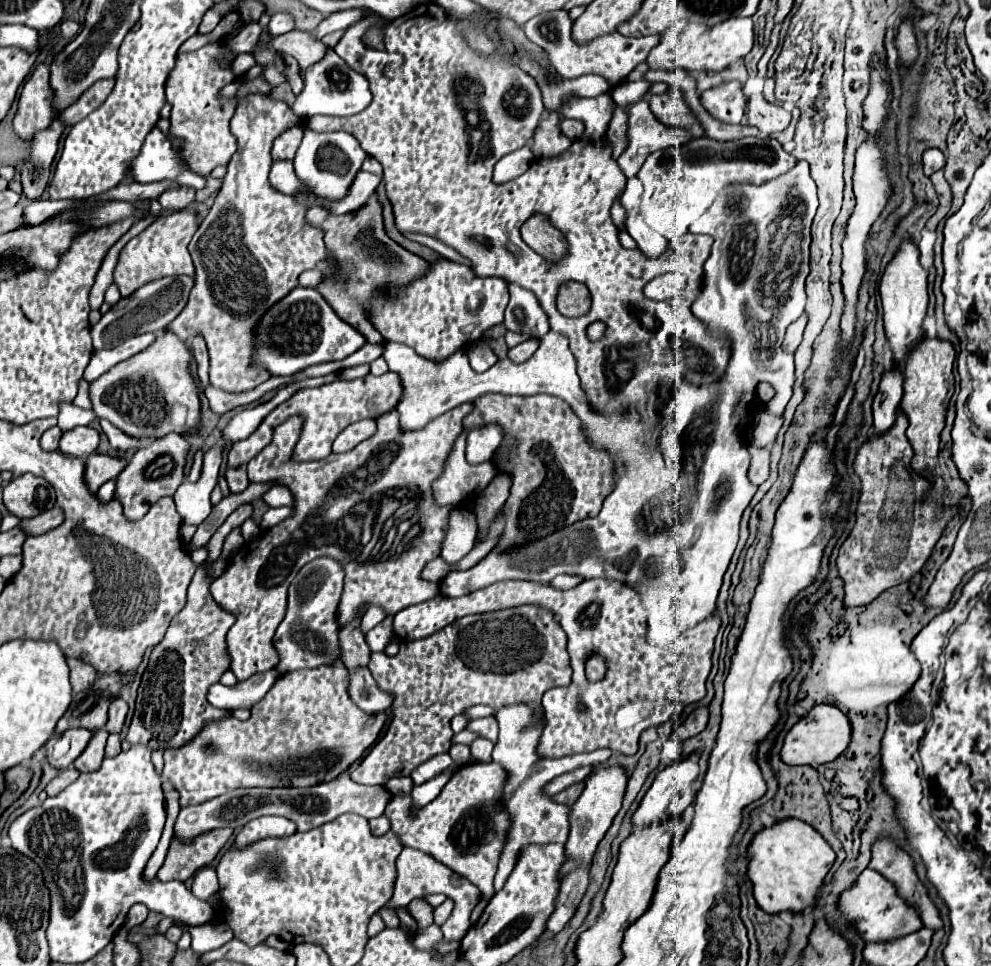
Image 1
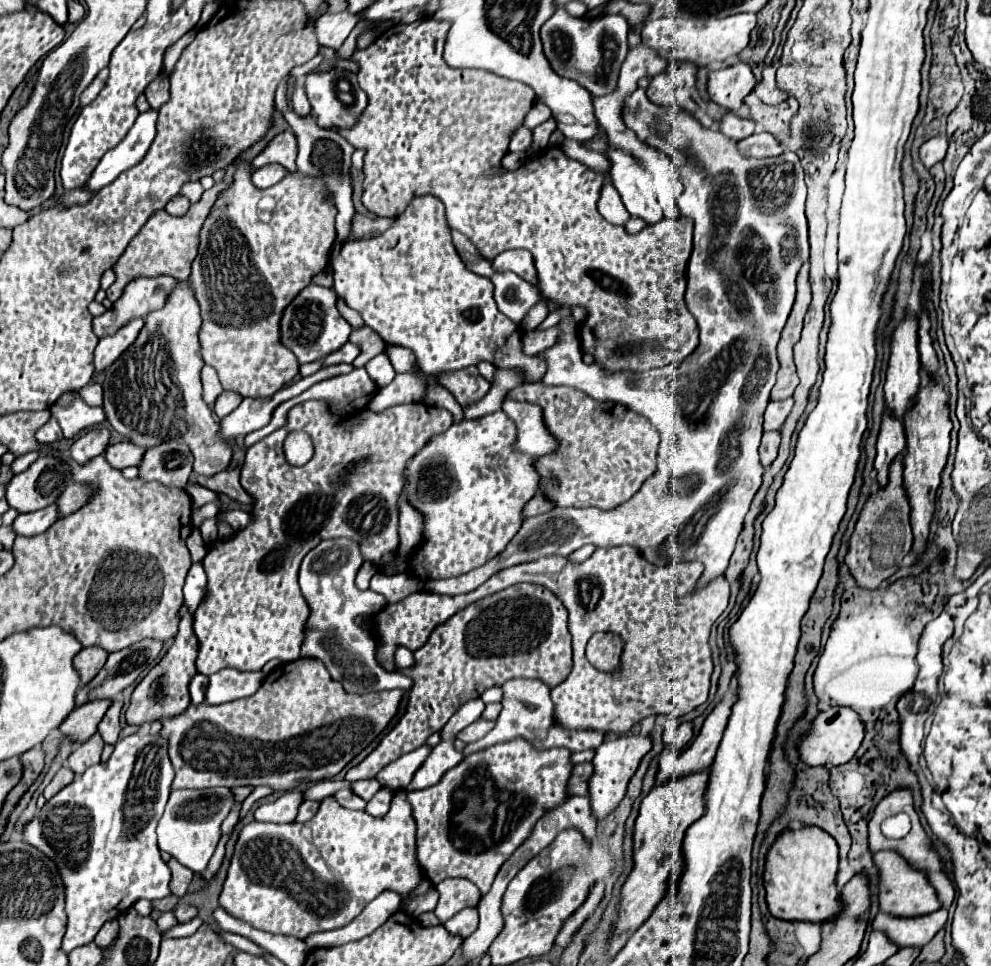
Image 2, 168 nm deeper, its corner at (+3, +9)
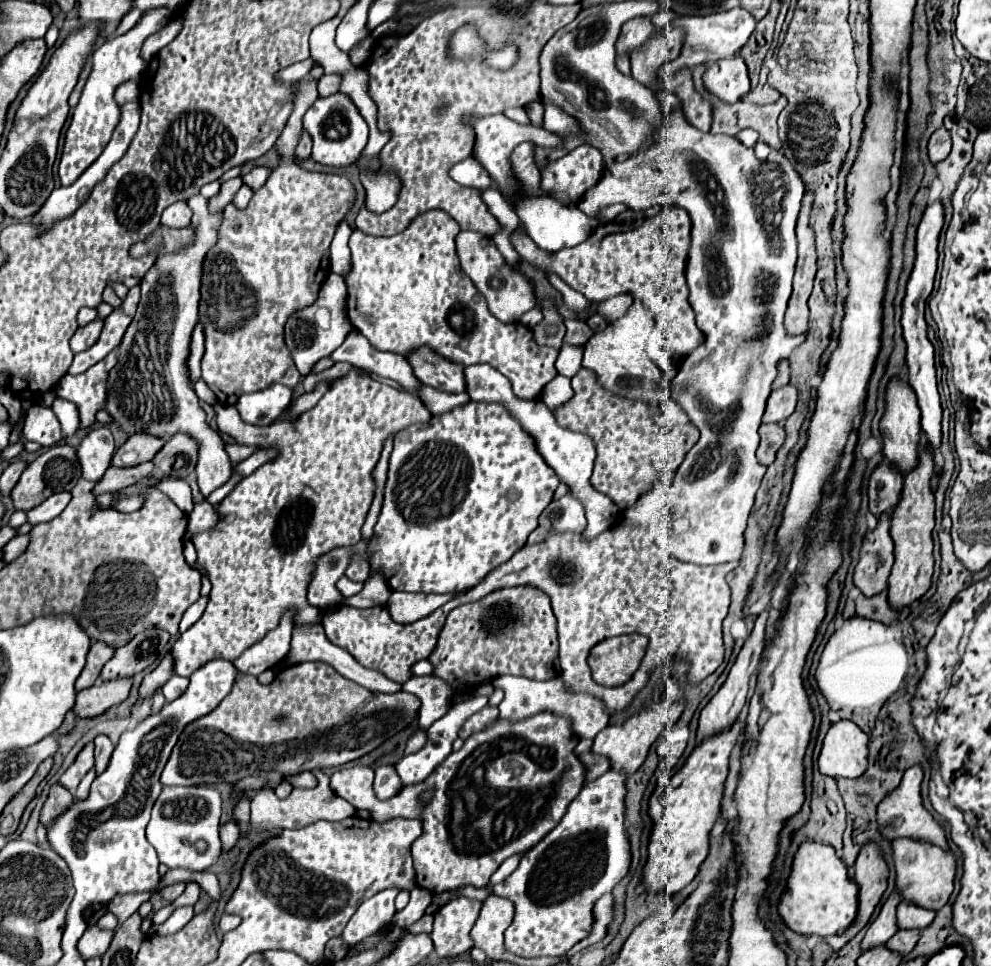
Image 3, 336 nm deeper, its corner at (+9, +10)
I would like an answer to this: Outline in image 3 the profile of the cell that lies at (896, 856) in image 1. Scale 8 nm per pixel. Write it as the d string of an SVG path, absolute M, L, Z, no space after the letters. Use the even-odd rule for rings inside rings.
M915 765L915 767L907 769L905 775L903 775L901 785L897 787L897 791L893 791L889 797L885 797L885 799L879 803L877 817L879 817L881 827L883 827L883 815L897 815L897 817L901 819L899 829L883 827L883 835L889 837L889 839L913 837L913 839L921 839L921 841L929 841L929 843L933 843L933 845L939 845L941 849L947 849L945 829L941 827L941 823L939 823L939 821L925 809L925 805L923 805L923 799L921 799L921 781L923 781L923 767Z

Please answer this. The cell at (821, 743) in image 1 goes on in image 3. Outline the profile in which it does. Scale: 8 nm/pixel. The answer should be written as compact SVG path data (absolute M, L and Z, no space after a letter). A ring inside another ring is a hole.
M837 721L825 735L819 771L829 777L861 777L867 769L869 737L853 721Z

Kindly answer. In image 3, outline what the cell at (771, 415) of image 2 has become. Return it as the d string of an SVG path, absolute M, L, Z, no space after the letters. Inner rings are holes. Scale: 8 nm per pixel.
M785 385L781 389L771 391L771 397L767 401L767 409L763 415L763 423L781 423L785 421L797 405L799 391L795 385Z

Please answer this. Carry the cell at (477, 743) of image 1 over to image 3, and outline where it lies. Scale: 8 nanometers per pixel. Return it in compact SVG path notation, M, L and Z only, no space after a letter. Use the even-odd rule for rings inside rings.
M491 705L483 707L479 713L475 713L473 717L469 717L469 719L465 721L465 725L459 729L459 737L465 741L469 735L485 729L485 727L487 727L491 721L495 721L497 717L499 717L499 709L497 709L497 707L491 707Z

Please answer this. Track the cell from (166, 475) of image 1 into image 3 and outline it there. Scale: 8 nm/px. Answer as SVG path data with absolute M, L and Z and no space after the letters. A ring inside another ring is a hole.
M177 433L155 455L153 463L155 469L159 467L163 473L187 477L197 465L197 443L193 441L193 437L187 437L187 433Z

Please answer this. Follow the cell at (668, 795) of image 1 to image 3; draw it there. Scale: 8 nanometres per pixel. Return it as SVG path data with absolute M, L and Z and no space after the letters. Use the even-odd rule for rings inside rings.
M771 603L757 615L755 619L755 627L751 631L751 635L747 637L747 641L743 643L739 655L737 655L737 661L733 663L729 675L727 675L727 681L723 683L723 687L711 697L711 701L703 707L701 711L701 717L699 717L699 729L697 729L697 741L703 741L723 729L727 729L735 717L743 711L745 703L747 703L747 693L749 693L749 685L751 685L751 677L759 665L759 659L761 659L761 653L763 653L763 647L765 647L765 627L767 627L767 619L769 619L769 611L771 611Z

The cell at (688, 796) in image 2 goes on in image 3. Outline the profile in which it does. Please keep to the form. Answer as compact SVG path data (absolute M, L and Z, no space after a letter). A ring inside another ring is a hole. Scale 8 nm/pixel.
M737 719L729 729L707 737L705 741L701 741L693 749L691 757L671 777L669 785L663 787L663 781L661 781L659 787L653 791L653 795L649 799L649 815L655 823L655 827L653 827L653 833L651 833L651 839L649 839L647 865L643 869L645 891L659 893L675 877L683 877L683 887L687 887L695 879L701 863L705 861L705 857L709 853L709 833L711 833L713 825L721 819L721 799L723 799L723 791L725 791L725 779L727 779L727 773L729 773L729 757L731 757L731 751L735 747L735 743L741 737L741 733L743 733L743 727L741 727L741 721Z

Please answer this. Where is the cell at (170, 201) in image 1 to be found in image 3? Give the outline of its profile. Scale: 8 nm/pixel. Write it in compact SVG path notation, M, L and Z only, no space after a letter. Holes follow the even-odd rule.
M177 201L173 205L169 205L161 217L161 225L171 227L171 229L183 229L191 223L191 209L185 201Z

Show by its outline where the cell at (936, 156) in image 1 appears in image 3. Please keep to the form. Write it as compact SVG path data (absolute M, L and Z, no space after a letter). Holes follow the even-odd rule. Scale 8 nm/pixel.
M941 127L929 139L929 159L933 163L939 163L947 157L949 151L951 151L951 135L945 127Z

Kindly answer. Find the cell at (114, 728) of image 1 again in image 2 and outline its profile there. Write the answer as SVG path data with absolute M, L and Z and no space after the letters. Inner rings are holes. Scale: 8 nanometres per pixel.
M115 698L111 700L111 706L109 710L105 712L103 720L99 722L99 734L103 736L103 740L107 744L115 744L119 740L119 732L121 732L121 726L119 726L119 712L121 712L121 706L123 706L123 700L121 698Z

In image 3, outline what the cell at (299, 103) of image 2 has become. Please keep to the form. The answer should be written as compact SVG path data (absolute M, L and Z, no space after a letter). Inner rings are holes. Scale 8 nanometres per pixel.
M303 131L301 141L299 141L299 145L297 145L297 151L295 151L295 157L297 157L299 161L307 161L309 155L311 155L311 139L309 139L307 131Z

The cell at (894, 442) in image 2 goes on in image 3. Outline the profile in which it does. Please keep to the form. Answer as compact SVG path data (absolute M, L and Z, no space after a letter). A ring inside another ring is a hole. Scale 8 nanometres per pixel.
M883 461L869 481L869 511L879 519L883 513L891 515L901 499L903 477L887 461Z

